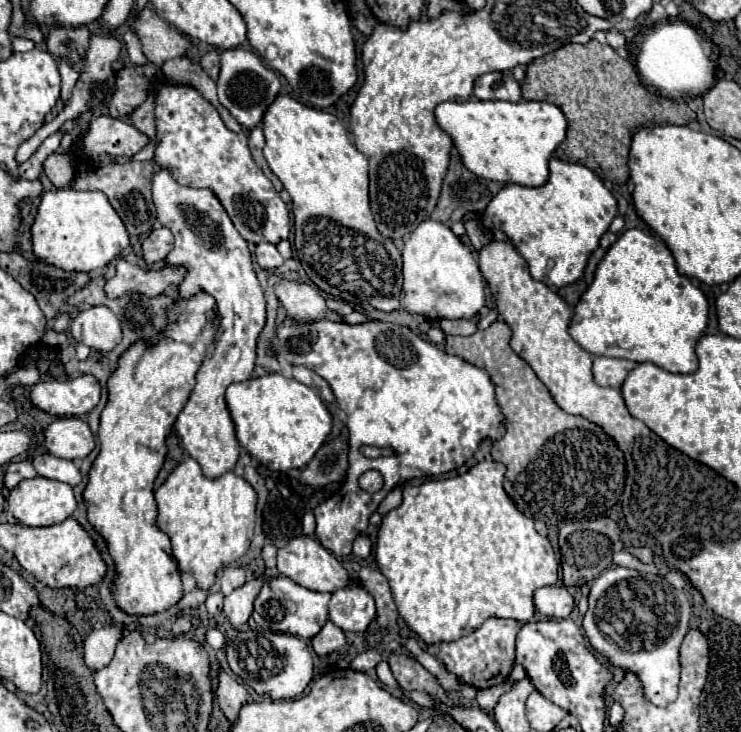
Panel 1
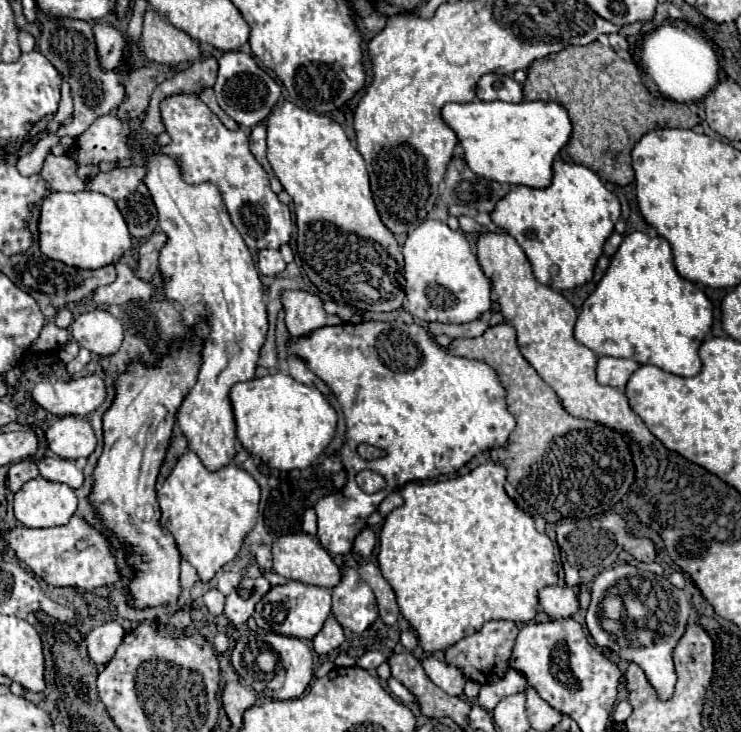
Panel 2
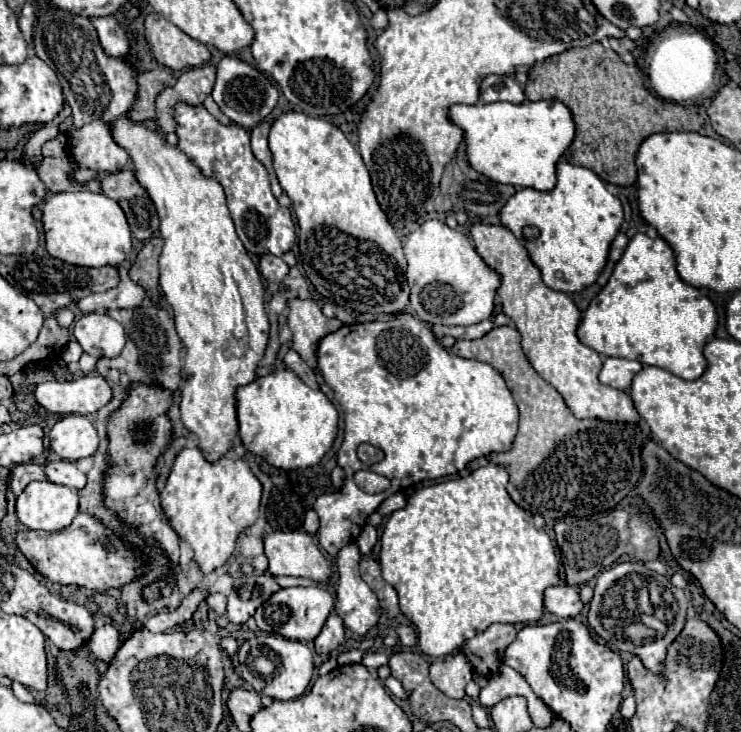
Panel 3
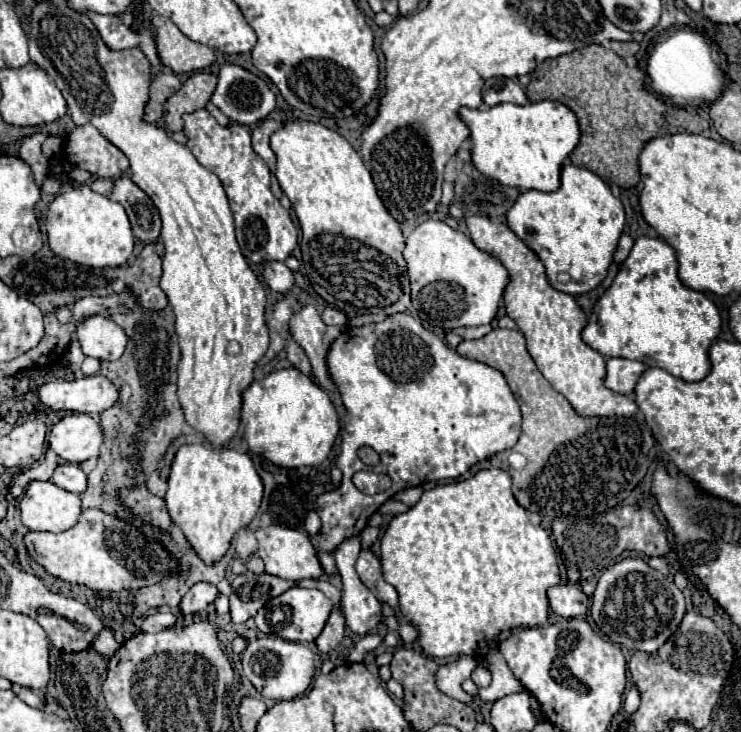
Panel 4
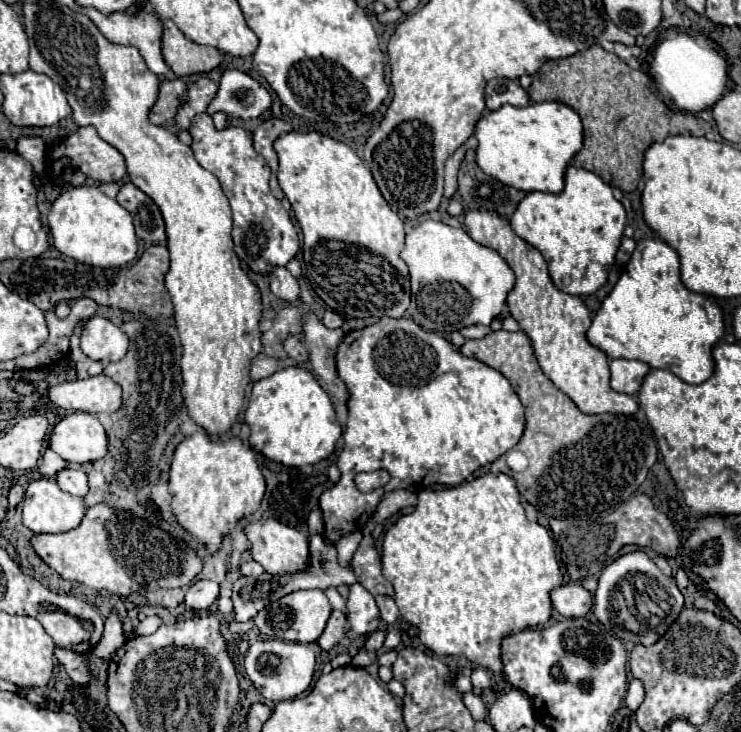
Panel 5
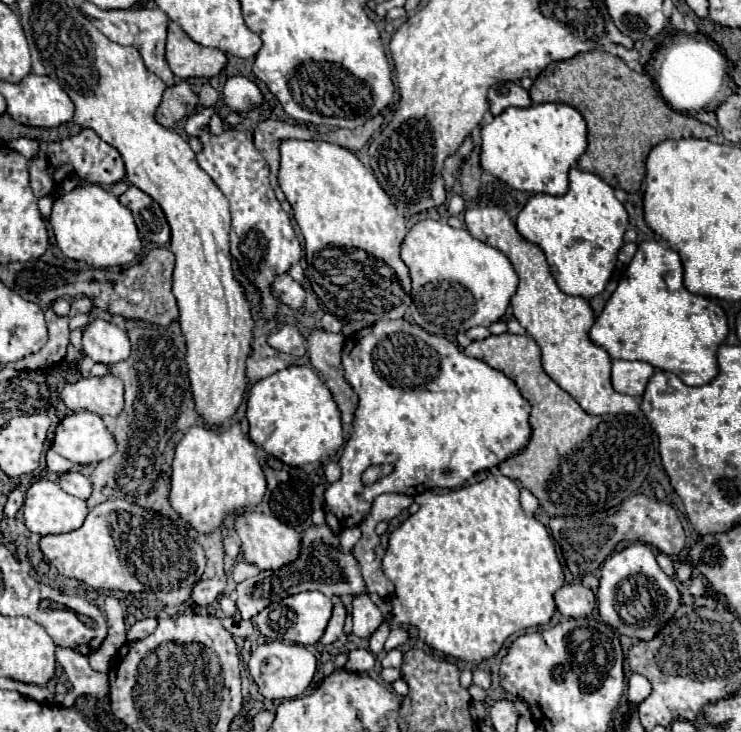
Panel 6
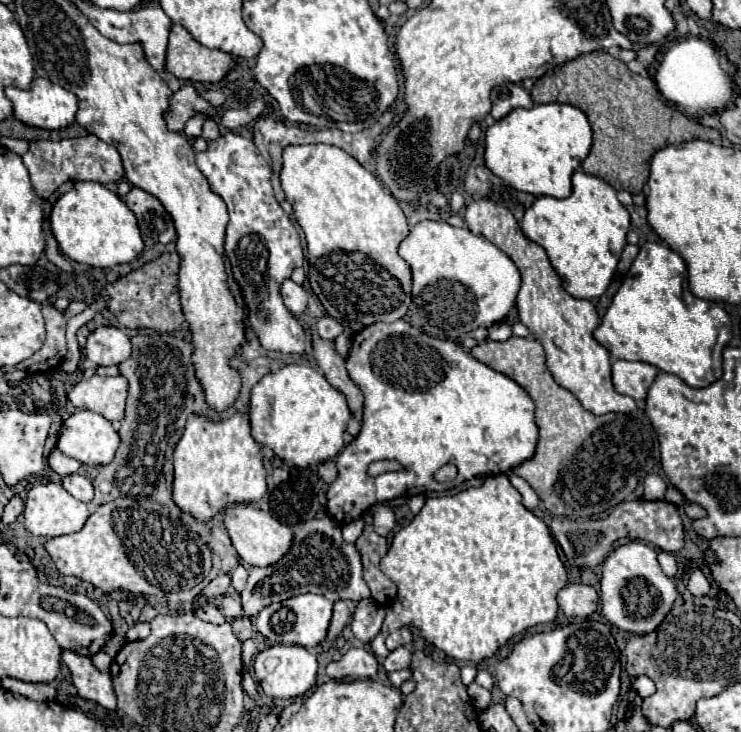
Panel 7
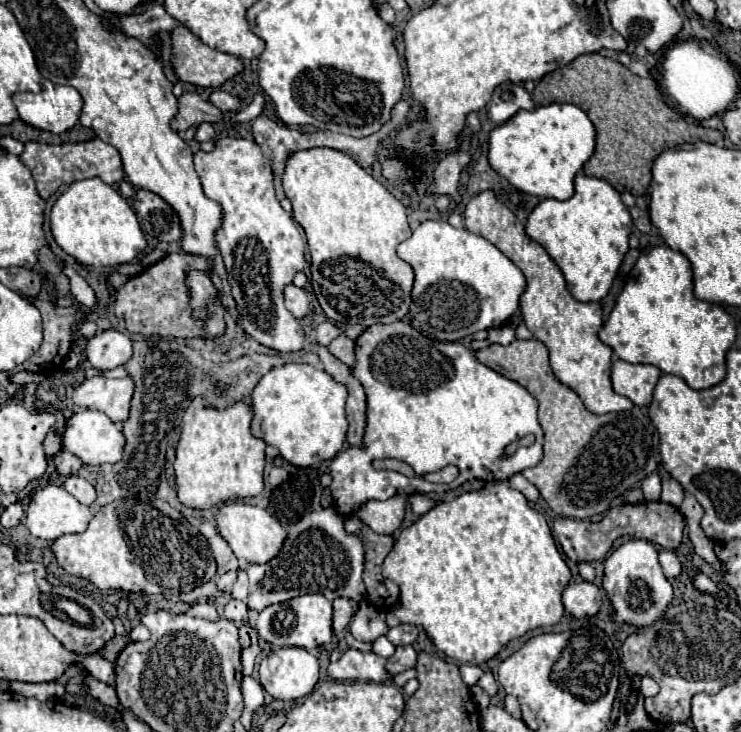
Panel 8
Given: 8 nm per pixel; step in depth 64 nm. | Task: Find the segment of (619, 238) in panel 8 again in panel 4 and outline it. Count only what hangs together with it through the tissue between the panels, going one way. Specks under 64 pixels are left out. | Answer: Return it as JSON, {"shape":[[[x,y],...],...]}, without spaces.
{"shape":[[[574,164],[562,166],[562,186],[556,192],[522,192],[506,214],[506,224],[532,248],[546,266],[548,282],[566,294],[594,290],[612,264],[614,250],[624,230],[624,206],[594,172]]]}

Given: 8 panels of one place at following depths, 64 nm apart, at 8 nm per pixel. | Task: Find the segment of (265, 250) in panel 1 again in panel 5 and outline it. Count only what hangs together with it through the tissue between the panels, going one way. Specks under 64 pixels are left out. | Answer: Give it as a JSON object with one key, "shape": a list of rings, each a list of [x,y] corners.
{"shape":[[[274,268],[274,270],[272,270],[270,290],[272,290],[278,298],[282,298],[282,300],[286,300],[286,302],[290,302],[290,304],[294,304],[294,302],[300,300],[298,280],[296,280],[286,268]]]}

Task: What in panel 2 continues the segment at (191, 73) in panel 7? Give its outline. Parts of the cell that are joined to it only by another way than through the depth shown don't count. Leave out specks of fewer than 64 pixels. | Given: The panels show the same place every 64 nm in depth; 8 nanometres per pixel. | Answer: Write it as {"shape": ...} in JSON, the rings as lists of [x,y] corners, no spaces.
{"shape":[[[154,10],[144,14],[142,48],[148,60],[162,66],[180,66],[202,58],[200,44],[186,32],[172,26],[166,18],[158,16]]]}

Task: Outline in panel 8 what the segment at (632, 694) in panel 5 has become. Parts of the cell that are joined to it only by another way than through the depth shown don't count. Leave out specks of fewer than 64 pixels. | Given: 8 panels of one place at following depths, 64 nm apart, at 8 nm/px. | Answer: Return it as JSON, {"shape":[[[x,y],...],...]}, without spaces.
{"shape":[[[644,676],[644,678],[642,678],[642,684],[640,684],[640,690],[642,690],[642,694],[644,694],[646,698],[650,698],[650,696],[656,696],[656,694],[658,694],[660,686],[658,686],[658,682],[656,682],[654,678]]]}

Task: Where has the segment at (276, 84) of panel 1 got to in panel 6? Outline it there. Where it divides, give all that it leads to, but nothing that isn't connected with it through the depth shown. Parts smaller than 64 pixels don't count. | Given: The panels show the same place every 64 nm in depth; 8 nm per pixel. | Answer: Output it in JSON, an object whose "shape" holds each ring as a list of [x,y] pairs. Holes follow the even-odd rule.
{"shape":[[[234,76],[234,78],[228,78],[224,86],[224,102],[230,110],[248,112],[250,108],[262,104],[262,94],[260,94],[260,88],[248,78]],[[204,108],[202,112],[196,112],[194,116],[190,116],[184,124],[184,130],[188,136],[198,136],[202,132],[202,128],[208,124],[210,116],[214,114],[214,108]]]}

